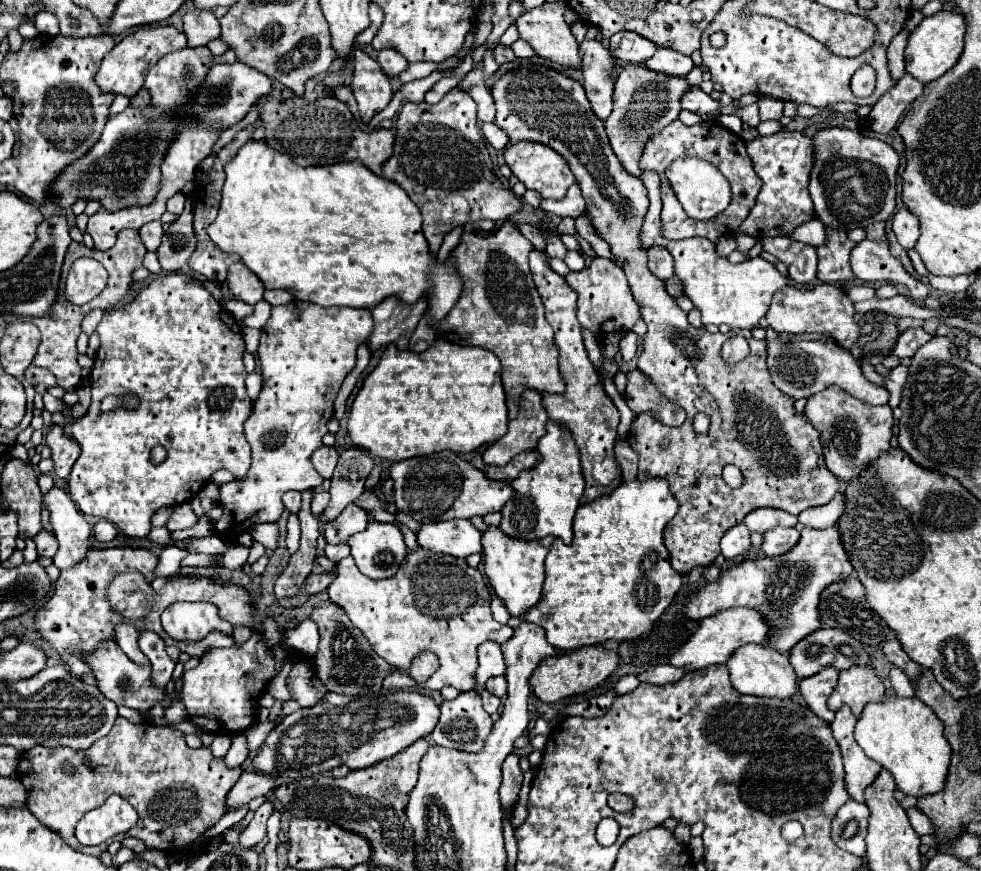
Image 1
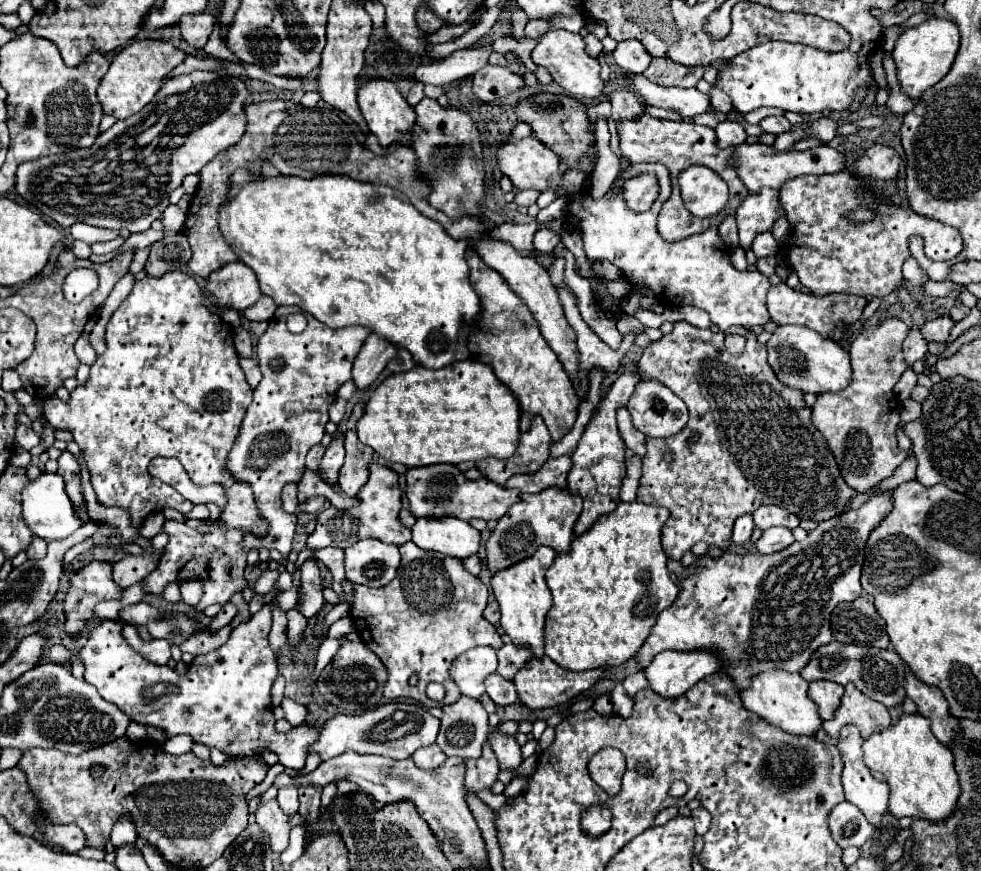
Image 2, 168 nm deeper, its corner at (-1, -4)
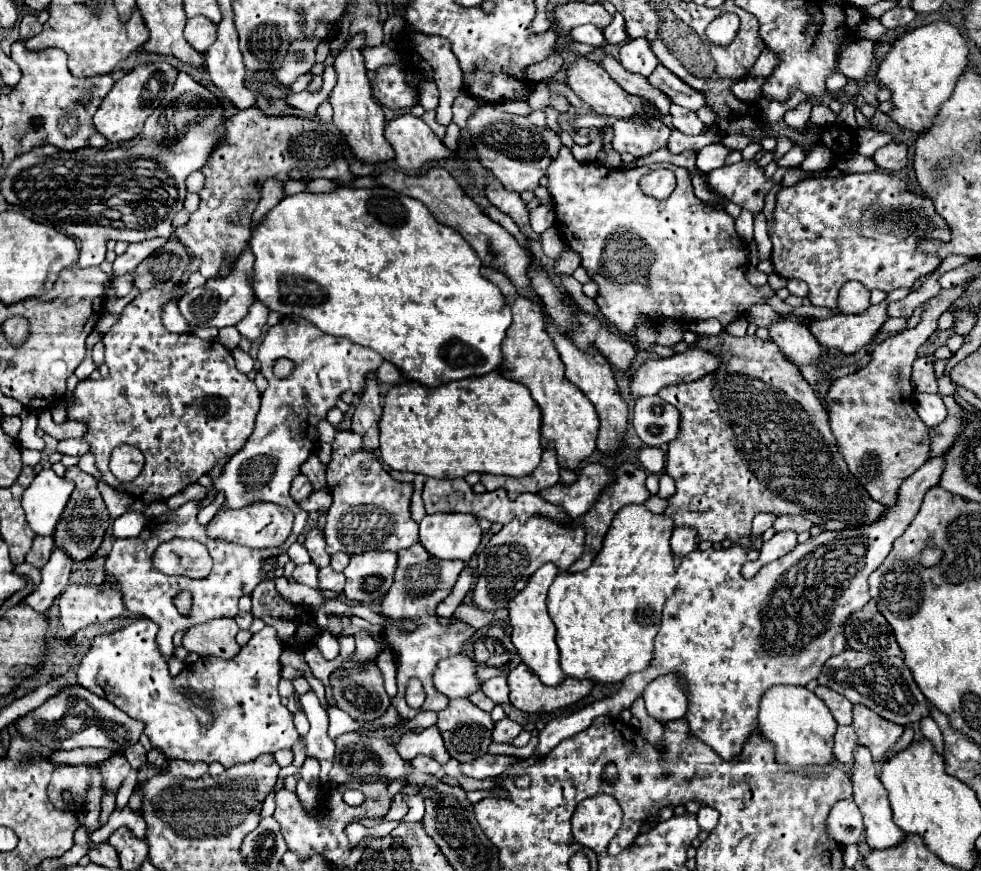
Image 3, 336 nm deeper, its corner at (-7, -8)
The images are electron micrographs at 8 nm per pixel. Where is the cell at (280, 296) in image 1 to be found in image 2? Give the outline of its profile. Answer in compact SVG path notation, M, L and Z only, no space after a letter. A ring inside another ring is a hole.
M262 296L254 306L244 310L244 316L248 320L270 320L270 316L274 316L274 312L276 312L274 300L270 300L270 296Z

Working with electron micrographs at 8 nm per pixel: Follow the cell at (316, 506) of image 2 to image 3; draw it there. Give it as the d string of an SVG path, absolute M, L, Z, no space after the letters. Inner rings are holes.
M328 488L316 490L316 492L312 492L306 500L298 502L298 506L300 506L302 510L306 510L306 512L316 512L316 510L322 510L322 508L328 510L330 504L332 504L332 496L330 496Z

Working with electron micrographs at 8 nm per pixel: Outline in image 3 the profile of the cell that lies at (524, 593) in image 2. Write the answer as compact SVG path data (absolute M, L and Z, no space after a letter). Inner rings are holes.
M544 564L536 572L536 576L532 576L532 580L528 582L528 588L524 588L524 592L520 592L520 596L516 596L516 600L512 600L512 604L508 606L510 622L512 622L512 636L510 636L512 644L518 650L522 662L526 666L530 666L530 670L540 678L540 682L544 686L556 686L566 678L558 664L558 648L554 642L554 624L546 610L548 588L558 574L560 574L558 568L554 568L552 564Z

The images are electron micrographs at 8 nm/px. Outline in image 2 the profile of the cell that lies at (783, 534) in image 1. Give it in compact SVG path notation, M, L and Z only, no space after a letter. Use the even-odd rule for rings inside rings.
M768 528L762 532L762 538L756 542L758 552L774 554L788 548L794 542L794 536L788 528Z

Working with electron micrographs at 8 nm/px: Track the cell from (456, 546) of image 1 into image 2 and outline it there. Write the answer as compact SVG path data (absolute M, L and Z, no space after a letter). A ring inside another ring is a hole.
M418 518L412 528L412 542L422 550L442 552L454 558L468 558L480 548L480 532L458 518Z

